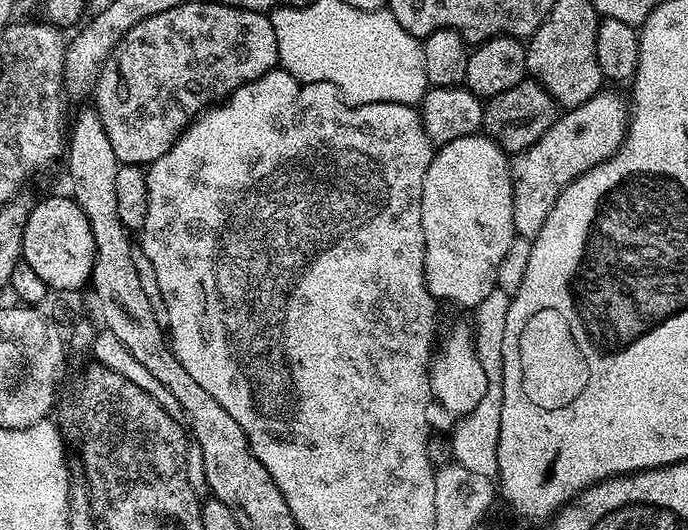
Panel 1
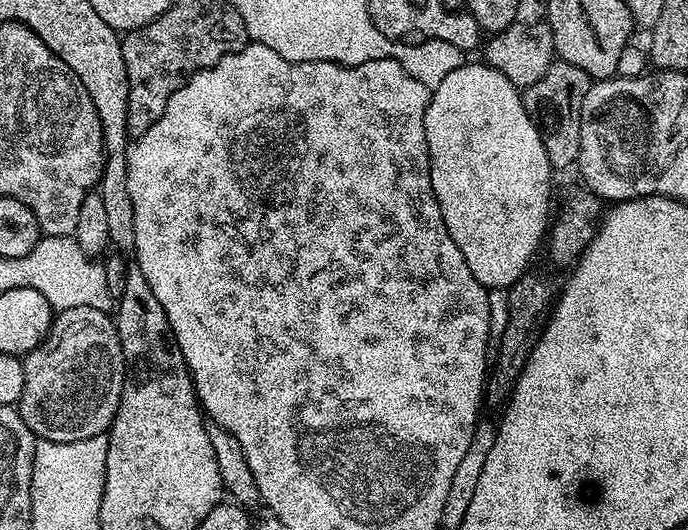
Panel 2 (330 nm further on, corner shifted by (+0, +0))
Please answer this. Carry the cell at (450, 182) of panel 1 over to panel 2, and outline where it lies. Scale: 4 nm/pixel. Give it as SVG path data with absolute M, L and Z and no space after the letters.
M477 62L477 64L461 63L460 67L450 70L442 82L438 82L436 88L431 89L428 97L428 109L424 115L424 125L426 126L426 146L428 147L428 157L430 158L430 182L436 195L438 206L442 210L442 218L446 222L446 230L450 230L450 238L454 238L458 250L462 250L462 258L466 258L466 266L470 266L470 274L478 278L478 282L483 288L509 289L521 276L529 271L528 263L532 260L532 255L536 251L541 251L546 240L546 233L550 227L550 212L548 216L548 203L552 200L552 175L554 169L550 158L546 158L546 148L542 146L542 138L536 124L526 114L524 97L521 89L515 88L498 70L494 70L489 64Z

